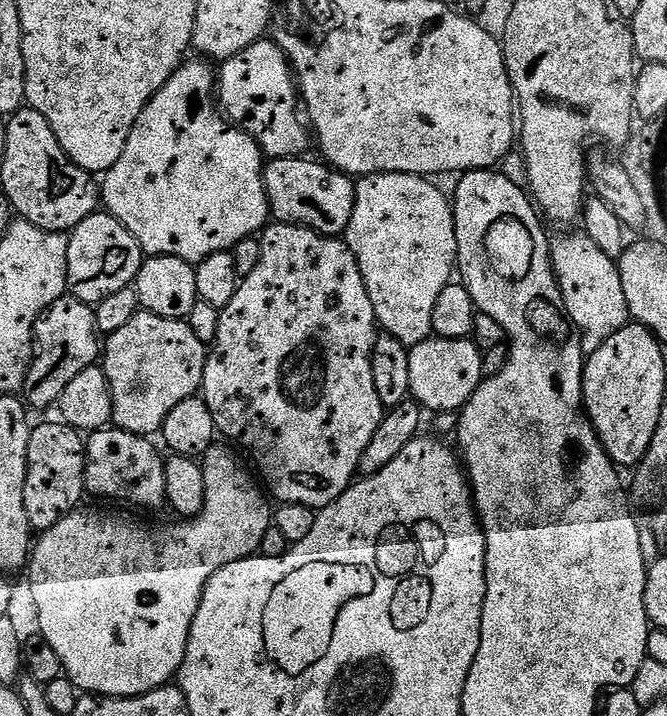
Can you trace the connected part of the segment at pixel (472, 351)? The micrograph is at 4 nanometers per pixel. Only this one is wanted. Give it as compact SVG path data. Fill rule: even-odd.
M433 335L427 340L411 345L410 396L421 409L432 412L459 413L465 402L478 390L484 381L484 352L475 340L447 340Z

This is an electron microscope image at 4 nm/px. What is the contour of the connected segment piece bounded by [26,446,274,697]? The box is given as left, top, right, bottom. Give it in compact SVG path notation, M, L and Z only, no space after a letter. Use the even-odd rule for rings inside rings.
M213 446L202 457L206 478L206 502L197 516L181 519L176 522L180 524L168 524L164 529L160 529L147 528L146 525L139 524L136 520L127 520L124 516L107 516L104 512L77 510L68 516L63 516L53 528L49 528L35 541L26 565L26 573L28 572L28 588L32 591L32 604L36 607L36 620L40 623L38 632L48 639L50 646L54 646L54 654L58 654L62 662L64 675L81 693L97 696L141 696L156 688L165 687L171 681L168 679L171 676L173 679L179 673L184 661L186 642L190 638L190 626L194 622L194 614L198 614L198 606L206 582L215 572L222 570L222 566L230 566L232 562L238 562L246 559L247 556L259 553L262 538L266 538L266 530L273 527L274 508L269 497L262 491L261 485L255 479L252 481L248 477L247 470L236 461L235 454L231 452L233 449L228 448Z

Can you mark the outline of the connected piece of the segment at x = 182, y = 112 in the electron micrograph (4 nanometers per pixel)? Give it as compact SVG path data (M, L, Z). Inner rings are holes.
M189 59L181 64L176 69L176 73L164 83L162 90L158 90L158 94L154 94L154 98L150 98L150 102L144 107L142 114L138 114L138 122L134 122L134 130L130 130L130 138L126 138L126 150L122 150L122 158L118 158L118 162L114 162L112 169L103 173L102 176L103 207L118 222L122 222L122 226L126 226L126 230L130 230L130 234L136 239L144 253L148 256L182 258L193 266L210 258L210 254L231 252L238 246L238 242L253 239L270 220L268 195L264 185L266 157L260 151L258 142L254 142L254 138L250 138L250 134L246 134L241 128L233 128L224 113L220 111L215 94L217 73L214 71L213 65L207 59L195 59Z

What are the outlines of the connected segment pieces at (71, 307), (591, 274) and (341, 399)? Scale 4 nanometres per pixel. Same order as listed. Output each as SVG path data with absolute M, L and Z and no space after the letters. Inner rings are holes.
M66 294L58 302L54 302L54 306L46 309L36 321L32 363L28 366L22 389L27 407L35 410L35 408L48 408L51 404L52 407L59 405L62 390L66 390L66 386L70 386L70 382L77 374L82 374L82 370L93 367L101 356L102 340L96 330L96 314L93 305L83 304L80 300L74 299L71 294Z
M583 234L560 236L557 240L555 237L551 241L550 247L552 271L555 272L556 281L560 287L562 307L568 319L572 321L575 331L583 337L582 343L585 349L588 352L598 350L598 346L602 342L606 342L606 338L610 338L610 334L622 330L630 320L626 306L626 294L622 294L622 278L617 261L606 258L606 254L602 254L602 250L598 250L598 246L594 246L594 242L590 242L590 238Z
M279 222L269 223L259 233L258 239L262 246L262 258L258 258L258 266L254 266L253 272L241 279L234 298L230 298L228 305L220 309L218 338L211 345L204 367L202 398L214 418L217 433L233 440L228 441L233 445L241 444L252 455L252 460L260 471L259 479L273 501L280 504L301 504L319 510L337 500L357 479L362 454L366 446L370 446L370 438L374 438L374 430L378 430L386 411L378 398L378 390L374 390L372 373L372 351L378 335L374 302L370 302L370 294L366 294L362 270L358 270L358 262L343 239L323 236L301 224Z

